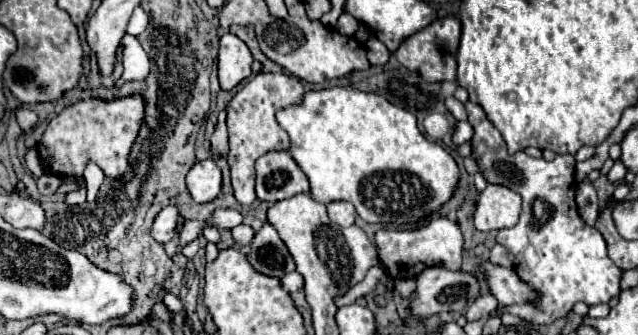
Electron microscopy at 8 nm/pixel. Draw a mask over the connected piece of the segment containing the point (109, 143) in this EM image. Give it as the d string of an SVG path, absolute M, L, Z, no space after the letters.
M127 97L111 103L85 99L49 121L49 127L43 133L39 143L39 155L45 163L45 169L53 175L73 175L79 177L87 161L95 161L105 175L121 177L127 171L127 155L131 143L137 137L137 131L143 123L143 99Z

